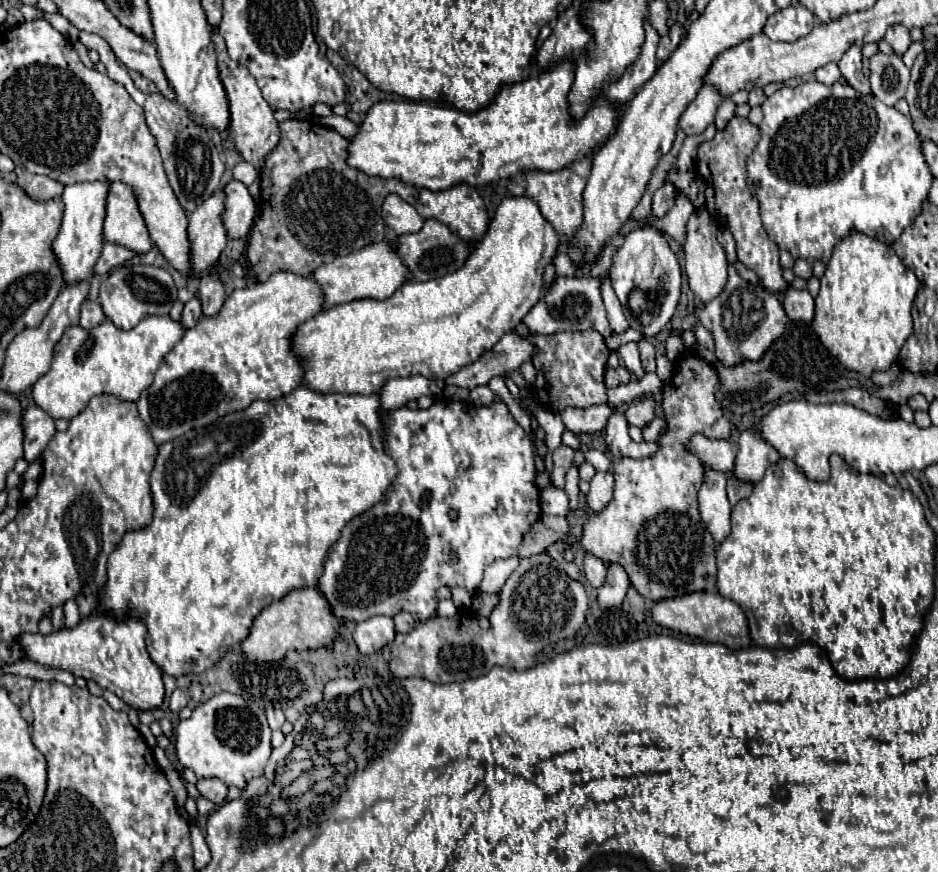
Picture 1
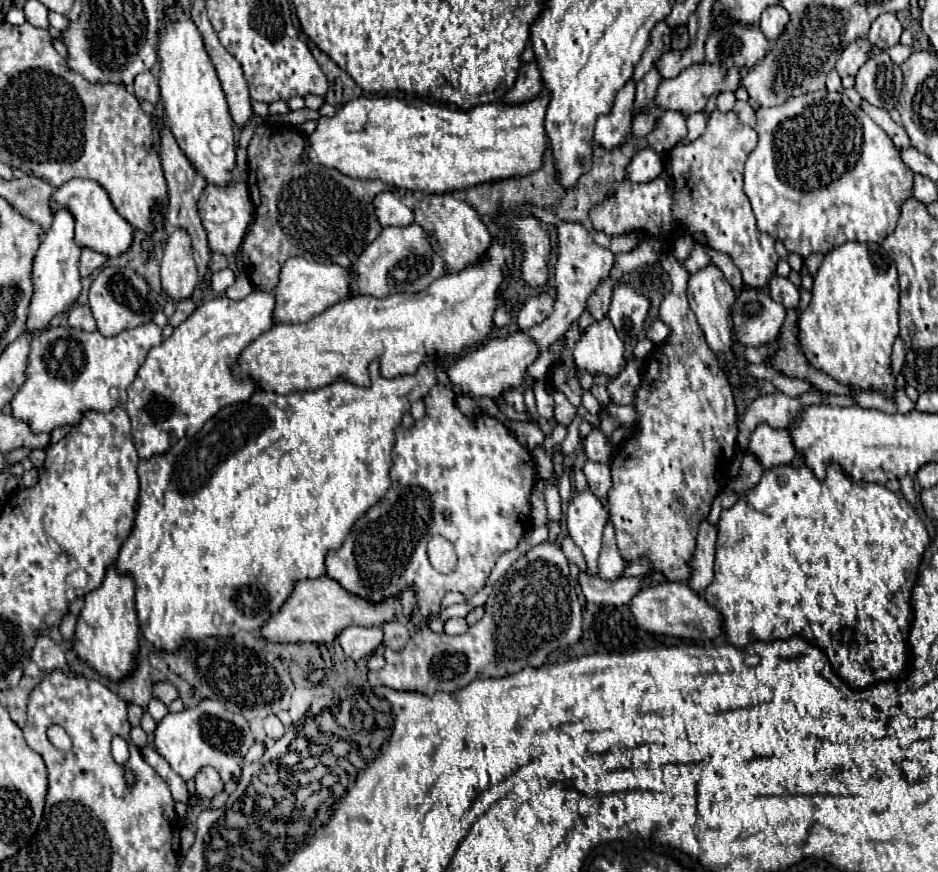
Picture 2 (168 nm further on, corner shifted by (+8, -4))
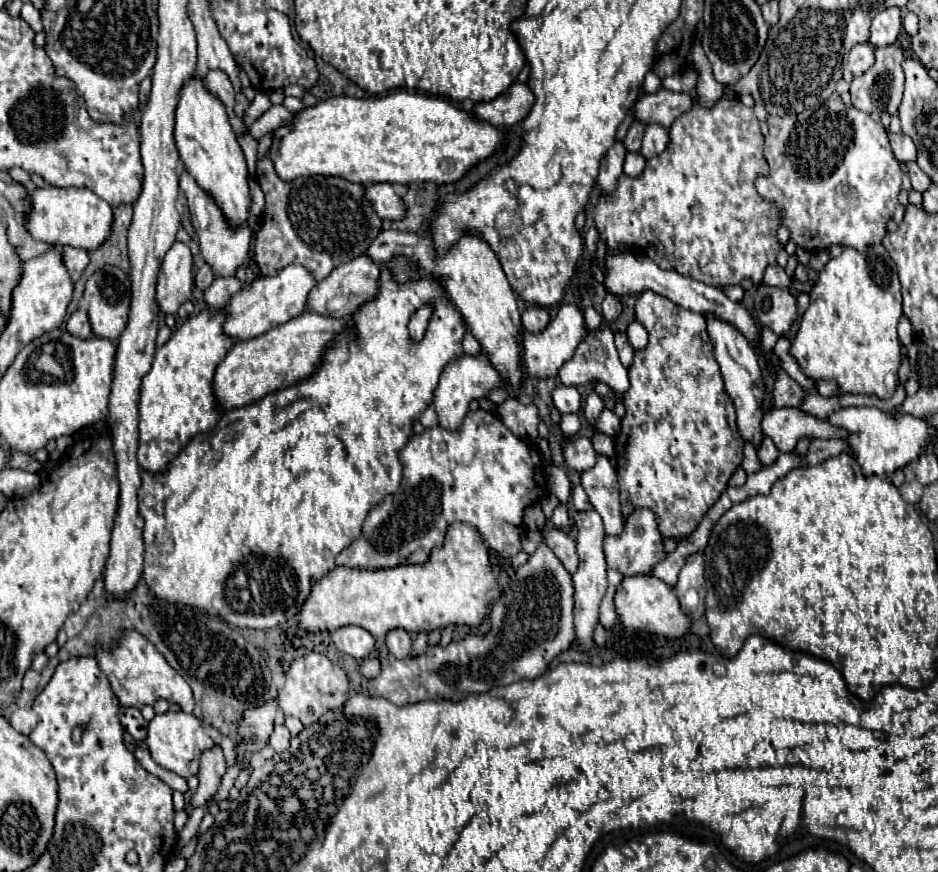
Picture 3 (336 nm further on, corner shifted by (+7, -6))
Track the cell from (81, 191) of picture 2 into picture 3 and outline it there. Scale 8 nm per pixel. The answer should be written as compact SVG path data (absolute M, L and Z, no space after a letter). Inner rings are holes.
M28 188L30 212L24 226L34 240L42 240L54 246L74 246L84 250L98 248L112 228L112 206L86 188Z

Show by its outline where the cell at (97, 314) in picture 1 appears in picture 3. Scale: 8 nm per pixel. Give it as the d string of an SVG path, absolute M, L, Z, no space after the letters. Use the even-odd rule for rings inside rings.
M76 310L72 312L72 316L66 320L66 330L70 334L74 334L76 338L90 338L92 336L92 328L90 328L90 322L88 322L88 314L84 310Z

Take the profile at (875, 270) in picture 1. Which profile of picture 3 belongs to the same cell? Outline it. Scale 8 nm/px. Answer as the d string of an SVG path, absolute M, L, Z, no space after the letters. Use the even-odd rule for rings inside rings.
M882 244L868 248L864 254L854 248L844 248L840 256L828 260L818 276L818 282L810 290L810 306L802 314L800 328L792 340L790 356L814 382L834 380L838 382L840 392L868 394L888 400L900 384L898 366L902 362L902 346L896 334L896 324L902 316L902 296L894 260Z

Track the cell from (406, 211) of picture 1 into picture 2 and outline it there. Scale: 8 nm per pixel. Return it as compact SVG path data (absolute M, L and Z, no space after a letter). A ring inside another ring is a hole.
M381 192L375 196L375 214L381 226L409 226L413 224L413 212L395 194Z

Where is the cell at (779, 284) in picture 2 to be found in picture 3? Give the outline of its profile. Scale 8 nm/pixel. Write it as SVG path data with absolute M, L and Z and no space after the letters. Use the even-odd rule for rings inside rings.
M778 264L766 268L766 272L764 272L764 282L766 282L768 286L782 286L782 288L790 288L790 284L792 284L790 278L786 276L784 268L780 268Z

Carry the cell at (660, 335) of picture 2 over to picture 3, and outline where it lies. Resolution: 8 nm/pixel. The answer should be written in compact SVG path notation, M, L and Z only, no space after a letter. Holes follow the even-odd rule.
M630 322L626 328L626 336L634 350L642 350L642 346L646 346L646 328L640 322Z

